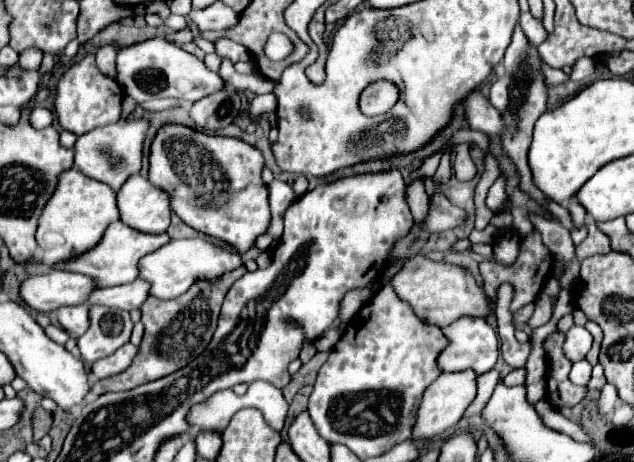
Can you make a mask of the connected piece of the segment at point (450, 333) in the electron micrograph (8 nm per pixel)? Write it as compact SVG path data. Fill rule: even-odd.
M461 317L449 326L443 327L441 331L449 341L437 357L437 365L443 373L455 373L455 371L471 369L477 375L481 375L496 364L499 355L499 338L485 317ZM459 349L463 349L463 351L459 351Z

